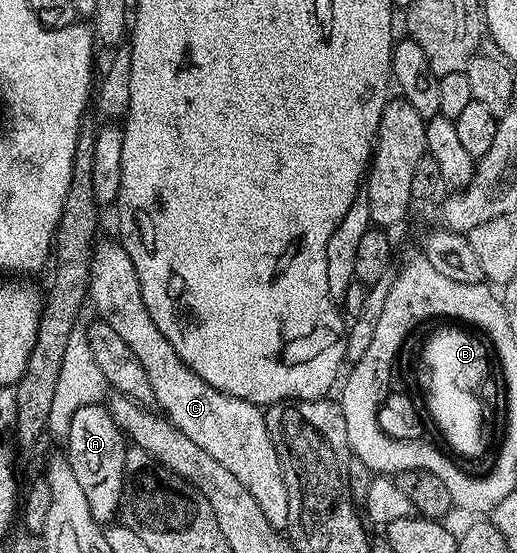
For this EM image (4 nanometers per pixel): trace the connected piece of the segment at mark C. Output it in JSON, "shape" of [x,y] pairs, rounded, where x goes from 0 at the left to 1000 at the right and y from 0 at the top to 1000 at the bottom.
{"shape":[[[224,434],[199,436],[182,448],[172,483],[168,537],[188,557],[186,571],[226,600],[253,635],[261,635],[277,671],[284,671],[284,685],[292,685],[302,738],[346,779],[354,779],[369,801],[393,808],[408,830],[431,837],[431,844],[439,844],[439,852],[447,852],[447,859],[455,859],[455,866],[485,888],[524,953],[540,960],[557,958],[555,873],[528,805],[528,785],[513,763],[513,740],[408,700],[385,685],[366,660],[356,660],[346,642],[338,642],[338,627],[315,613],[315,599],[300,591],[300,577],[292,577],[284,548],[277,548],[277,526],[269,519],[261,476],[253,476],[253,461],[246,461]]]}

